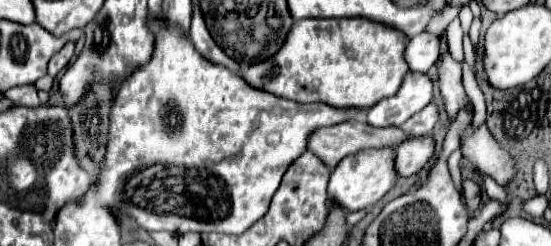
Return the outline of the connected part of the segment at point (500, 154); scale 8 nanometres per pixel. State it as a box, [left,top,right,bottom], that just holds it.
[463,126,513,186]

